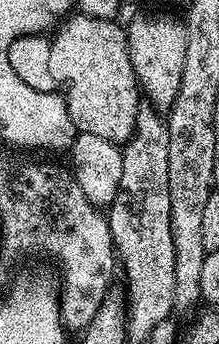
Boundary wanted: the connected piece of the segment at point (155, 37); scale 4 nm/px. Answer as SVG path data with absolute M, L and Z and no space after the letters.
M140 17L137 21L127 22L126 32L130 63L147 104L157 111L168 111L182 81L186 60L185 26L172 17Z

